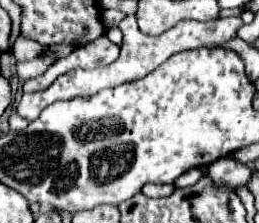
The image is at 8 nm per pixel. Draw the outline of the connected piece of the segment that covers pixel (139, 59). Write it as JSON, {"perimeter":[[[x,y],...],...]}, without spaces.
{"perimeter":[[[127,16],[121,24],[119,30],[123,32],[123,42],[121,42],[121,56],[105,66],[105,68],[95,68],[95,70],[69,70],[65,74],[61,74],[47,90],[43,92],[35,92],[35,94],[23,94],[21,102],[17,104],[17,114],[25,120],[35,120],[41,110],[57,100],[71,100],[77,96],[93,96],[105,88],[113,88],[125,82],[133,82],[139,80],[143,76],[147,76],[149,72],[153,72],[155,68],[159,68],[169,56],[183,52],[183,50],[193,50],[193,48],[201,48],[201,46],[219,46],[223,42],[229,42],[233,38],[237,38],[239,28],[243,26],[241,16],[233,16],[233,18],[215,18],[211,22],[197,22],[197,20],[183,20],[177,26],[173,26],[171,30],[163,32],[161,36],[147,36],[139,30],[137,26],[137,18],[135,16]]]}

